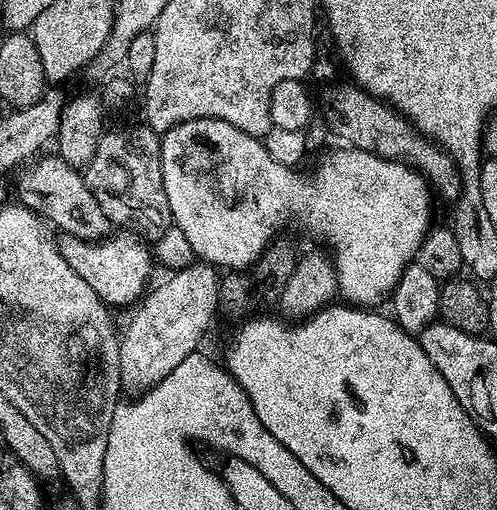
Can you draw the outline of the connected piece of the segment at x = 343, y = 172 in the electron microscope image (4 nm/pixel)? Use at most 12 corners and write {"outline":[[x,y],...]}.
{"outline":[[222,119],[163,134],[173,226],[256,263],[296,224],[379,306],[433,228],[422,174],[351,147],[312,173]]}

